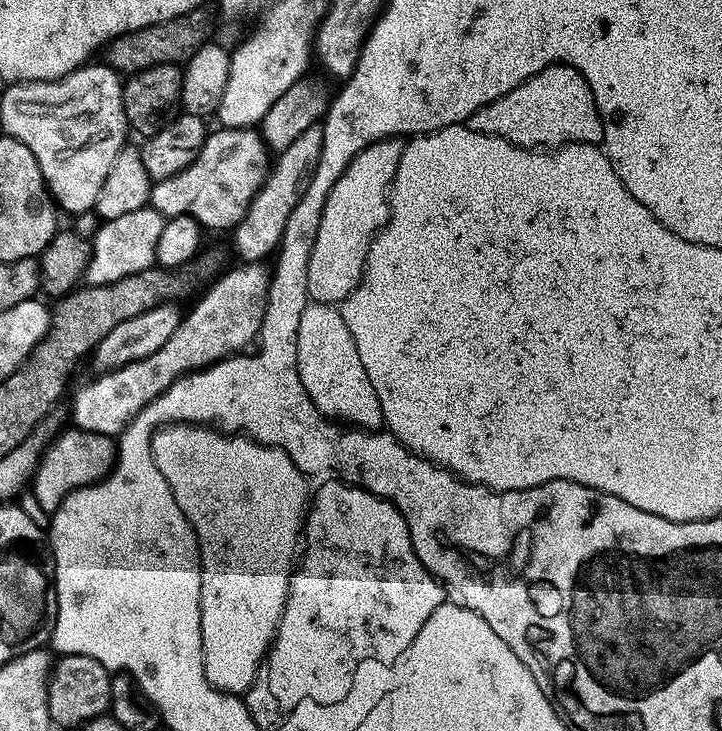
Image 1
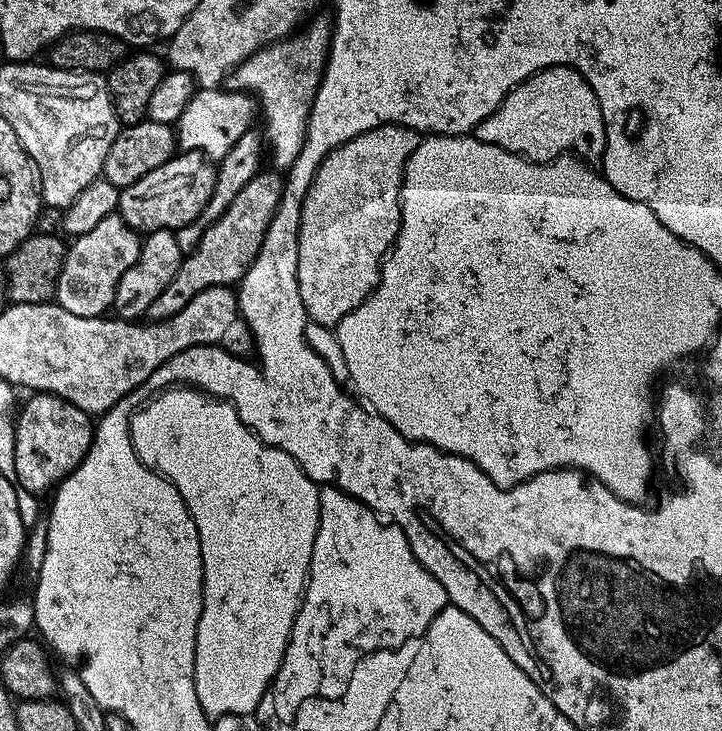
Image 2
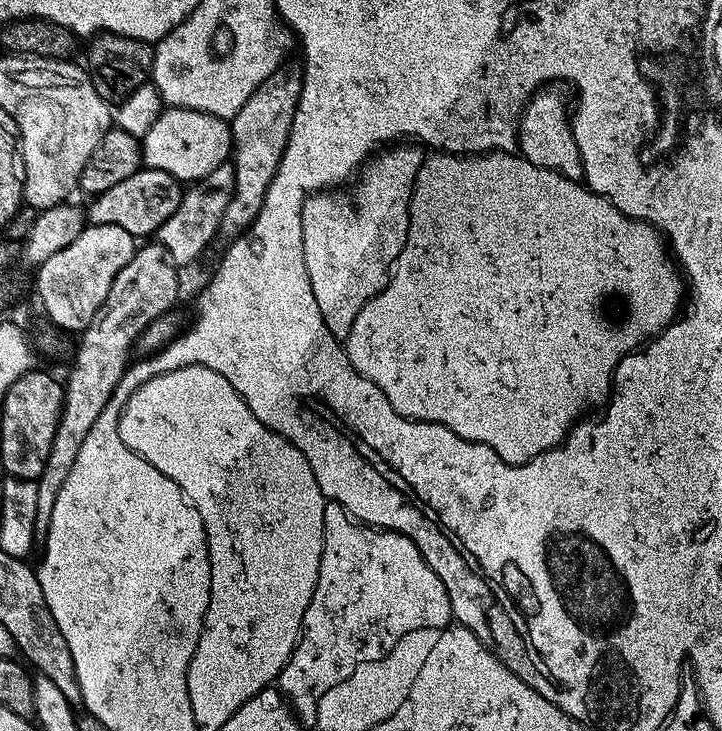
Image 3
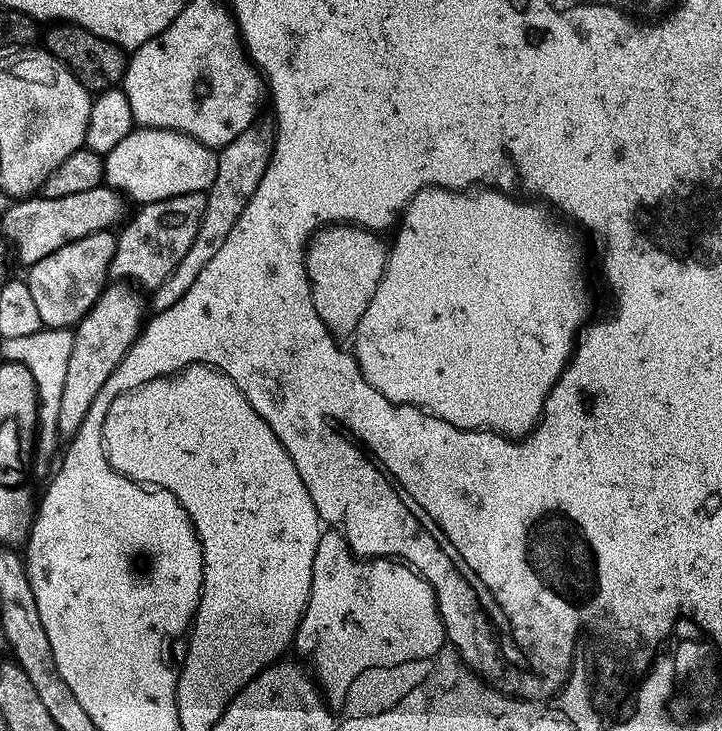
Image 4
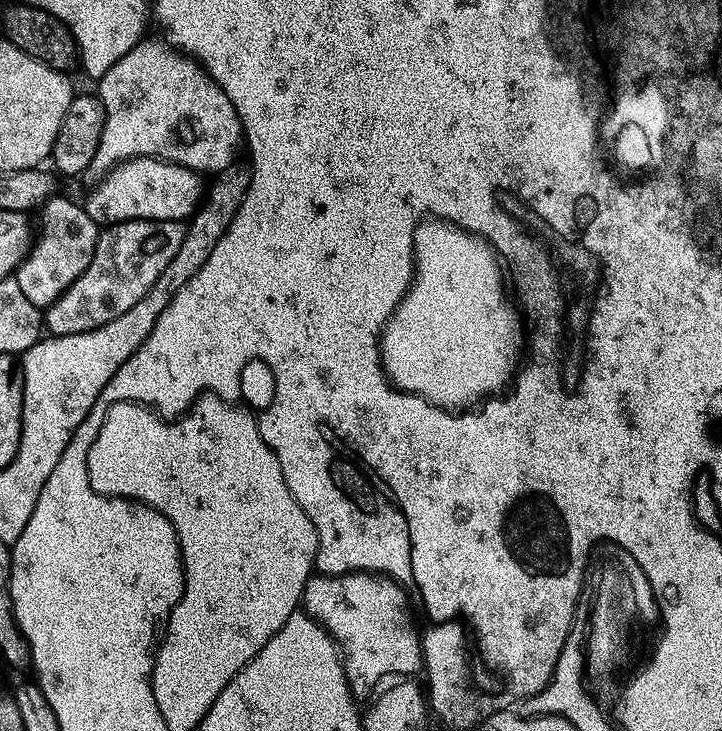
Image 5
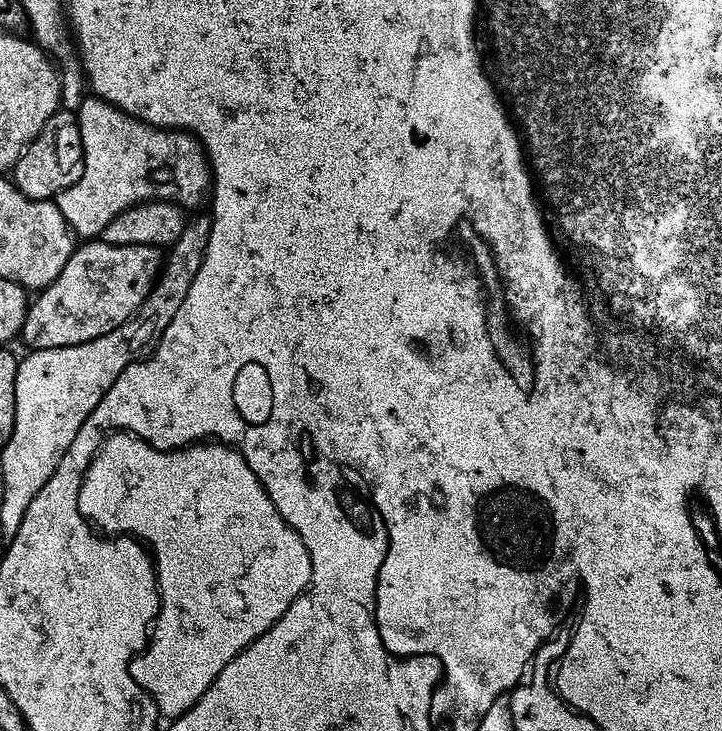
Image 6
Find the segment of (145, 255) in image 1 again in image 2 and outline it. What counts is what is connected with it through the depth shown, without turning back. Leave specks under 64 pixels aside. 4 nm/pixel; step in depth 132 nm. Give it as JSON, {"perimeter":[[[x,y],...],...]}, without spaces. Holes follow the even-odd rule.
{"perimeter":[[[113,214],[102,218],[102,222],[98,222],[98,226],[94,226],[94,230],[75,237],[71,243],[67,245],[62,268],[57,276],[55,303],[70,310],[70,314],[78,314],[79,316],[105,315],[112,308],[112,299],[122,274],[126,274],[126,270],[130,270],[130,266],[134,266],[134,262],[140,256],[141,237],[136,229],[131,228],[120,215]]]}

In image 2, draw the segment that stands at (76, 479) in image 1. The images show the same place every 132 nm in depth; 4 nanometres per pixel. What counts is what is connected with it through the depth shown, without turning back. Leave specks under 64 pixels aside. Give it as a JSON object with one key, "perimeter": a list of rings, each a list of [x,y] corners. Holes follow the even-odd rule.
{"perimeter":[[[37,392],[29,397],[24,409],[21,407],[15,417],[15,483],[28,493],[41,494],[47,488],[55,489],[65,476],[83,462],[84,455],[92,445],[94,424],[89,413],[60,396],[53,396],[51,392]]]}

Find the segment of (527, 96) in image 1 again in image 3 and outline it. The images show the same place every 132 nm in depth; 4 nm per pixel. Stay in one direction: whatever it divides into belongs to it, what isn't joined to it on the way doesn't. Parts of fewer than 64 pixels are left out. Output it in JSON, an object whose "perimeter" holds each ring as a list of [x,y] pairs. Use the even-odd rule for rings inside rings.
{"perimeter":[[[543,88],[534,92],[521,109],[517,123],[517,149],[532,165],[561,173],[568,180],[579,181],[583,177],[583,168],[577,144],[572,140],[568,109],[563,98],[550,89]]]}

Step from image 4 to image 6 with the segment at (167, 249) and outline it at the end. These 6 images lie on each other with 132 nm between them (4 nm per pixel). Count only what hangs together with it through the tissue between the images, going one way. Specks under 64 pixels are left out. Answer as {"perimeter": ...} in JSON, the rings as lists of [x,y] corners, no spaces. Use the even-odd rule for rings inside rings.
{"perimeter":[[[92,238],[81,244],[84,245],[81,248],[79,245],[73,251],[56,281],[43,289],[37,295],[40,297],[36,301],[33,299],[27,307],[22,340],[29,344],[29,349],[74,346],[110,334],[110,330],[122,326],[137,315],[144,301],[152,293],[162,267],[162,252],[157,245],[111,244],[103,238]]]}

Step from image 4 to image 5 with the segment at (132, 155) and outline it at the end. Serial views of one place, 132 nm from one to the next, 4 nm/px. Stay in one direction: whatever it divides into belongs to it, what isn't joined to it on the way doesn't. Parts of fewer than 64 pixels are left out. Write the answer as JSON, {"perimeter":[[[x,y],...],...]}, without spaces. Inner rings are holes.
{"perimeter":[[[134,156],[112,165],[99,177],[100,185],[83,201],[83,208],[98,226],[120,224],[123,220],[179,220],[187,221],[192,213],[201,207],[205,195],[205,185],[200,185],[201,173],[190,170],[181,164],[172,164],[154,156]]]}

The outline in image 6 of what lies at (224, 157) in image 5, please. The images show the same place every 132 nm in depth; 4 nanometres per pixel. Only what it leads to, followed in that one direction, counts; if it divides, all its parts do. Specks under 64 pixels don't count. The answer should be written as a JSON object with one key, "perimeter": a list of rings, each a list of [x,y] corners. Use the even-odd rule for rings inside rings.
{"perimeter":[[[89,95],[81,99],[78,105],[78,148],[82,153],[82,167],[73,184],[62,189],[54,200],[77,237],[99,237],[106,226],[110,226],[110,222],[118,218],[118,214],[122,214],[127,208],[135,208],[137,204],[167,202],[191,210],[203,200],[205,203],[209,199],[213,185],[212,165],[208,163],[204,145],[192,133],[145,124],[135,116],[129,116],[121,108],[101,100],[99,96]]]}

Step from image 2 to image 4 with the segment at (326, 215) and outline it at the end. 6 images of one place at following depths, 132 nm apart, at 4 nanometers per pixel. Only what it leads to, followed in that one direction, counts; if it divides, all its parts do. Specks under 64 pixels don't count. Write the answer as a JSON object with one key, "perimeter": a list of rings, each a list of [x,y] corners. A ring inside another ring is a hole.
{"perimeter":[[[327,225],[319,229],[305,247],[311,301],[323,324],[338,340],[355,335],[358,322],[384,276],[388,246],[381,240],[377,233],[356,225]]]}

